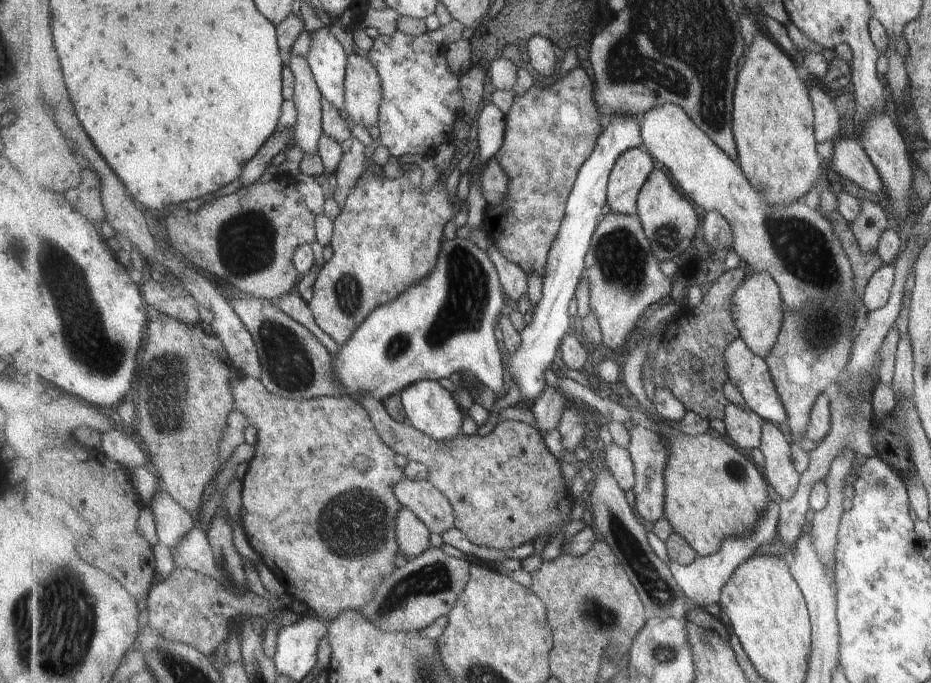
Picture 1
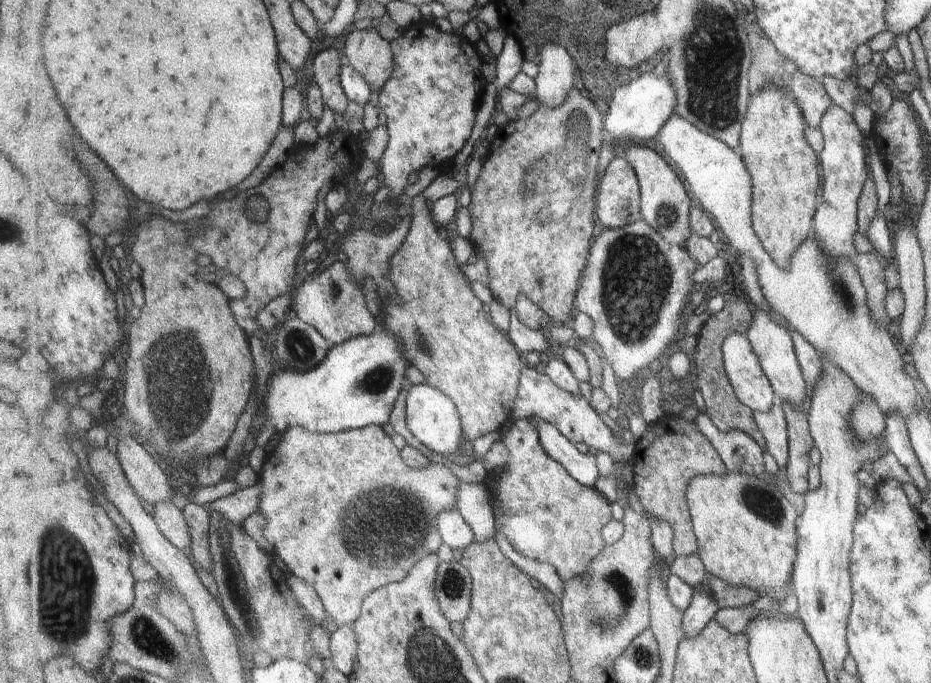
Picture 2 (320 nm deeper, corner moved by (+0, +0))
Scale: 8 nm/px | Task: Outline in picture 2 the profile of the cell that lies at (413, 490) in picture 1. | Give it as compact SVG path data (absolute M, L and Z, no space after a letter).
M443 510L437 516L437 530L445 545L455 554L460 554L467 546L475 543L475 534L457 510Z

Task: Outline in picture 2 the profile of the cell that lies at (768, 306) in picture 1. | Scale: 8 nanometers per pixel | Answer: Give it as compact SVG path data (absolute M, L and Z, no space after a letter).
M757 309L753 315L753 324L747 330L746 336L753 346L755 354L758 354L763 371L767 374L767 379L770 380L779 399L782 402L789 402L793 406L802 407L807 400L807 383L803 378L802 367L799 366L793 336L789 334L787 328L784 328L787 324L780 315L773 316L765 310Z

